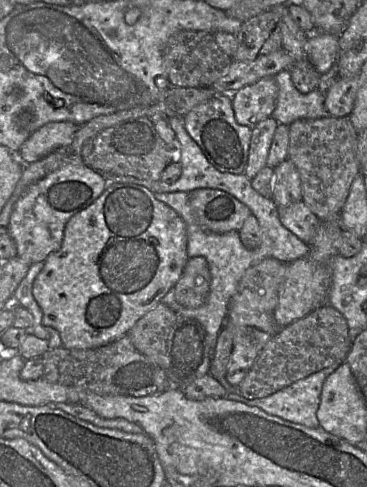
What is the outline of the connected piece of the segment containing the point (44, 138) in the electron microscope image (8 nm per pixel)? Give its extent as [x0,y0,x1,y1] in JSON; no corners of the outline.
[18,121,79,163]

